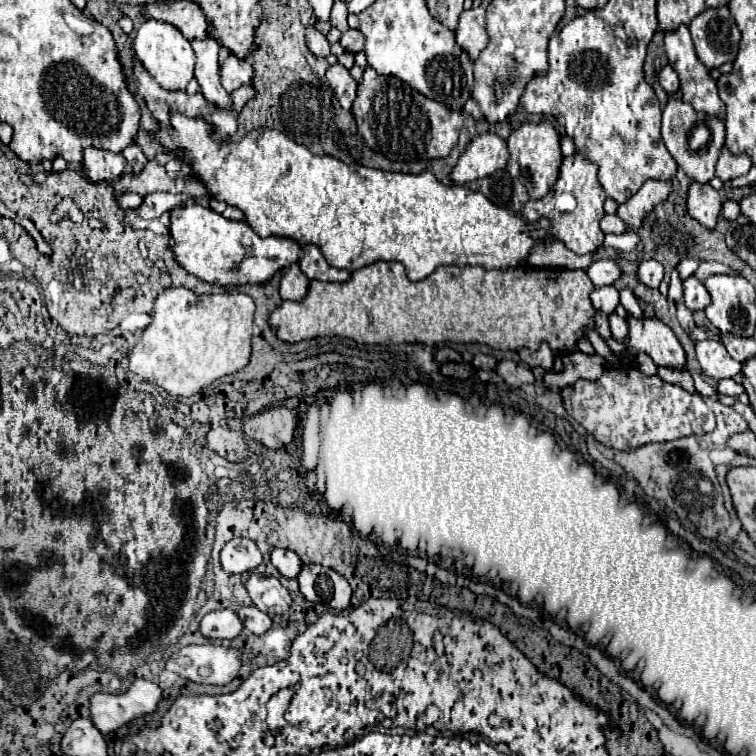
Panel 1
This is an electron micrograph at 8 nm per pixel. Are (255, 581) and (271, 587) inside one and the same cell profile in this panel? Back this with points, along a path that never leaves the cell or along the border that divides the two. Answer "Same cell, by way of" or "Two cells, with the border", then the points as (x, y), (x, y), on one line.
Same cell, by way of (260, 586)

